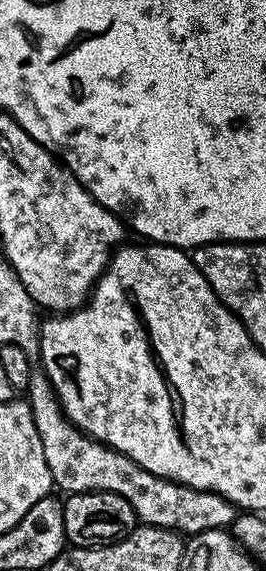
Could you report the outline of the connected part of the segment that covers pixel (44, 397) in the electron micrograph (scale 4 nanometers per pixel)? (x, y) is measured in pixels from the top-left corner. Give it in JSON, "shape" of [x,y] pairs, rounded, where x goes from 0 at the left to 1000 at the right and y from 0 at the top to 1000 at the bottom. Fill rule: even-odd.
{"shape":[[[120,653],[117,680],[98,685],[94,697],[124,722],[124,743],[139,743],[139,764],[154,764],[154,785],[169,785],[169,813],[184,813],[192,842],[218,856],[226,851],[252,865],[353,858],[425,862],[485,876],[511,909],[534,919],[650,928],[677,939],[880,923],[891,888],[846,876],[846,869],[816,862],[729,858],[677,844],[590,834],[530,820],[496,802],[474,802],[414,781],[331,767],[312,755],[271,746],[173,655]]]}

